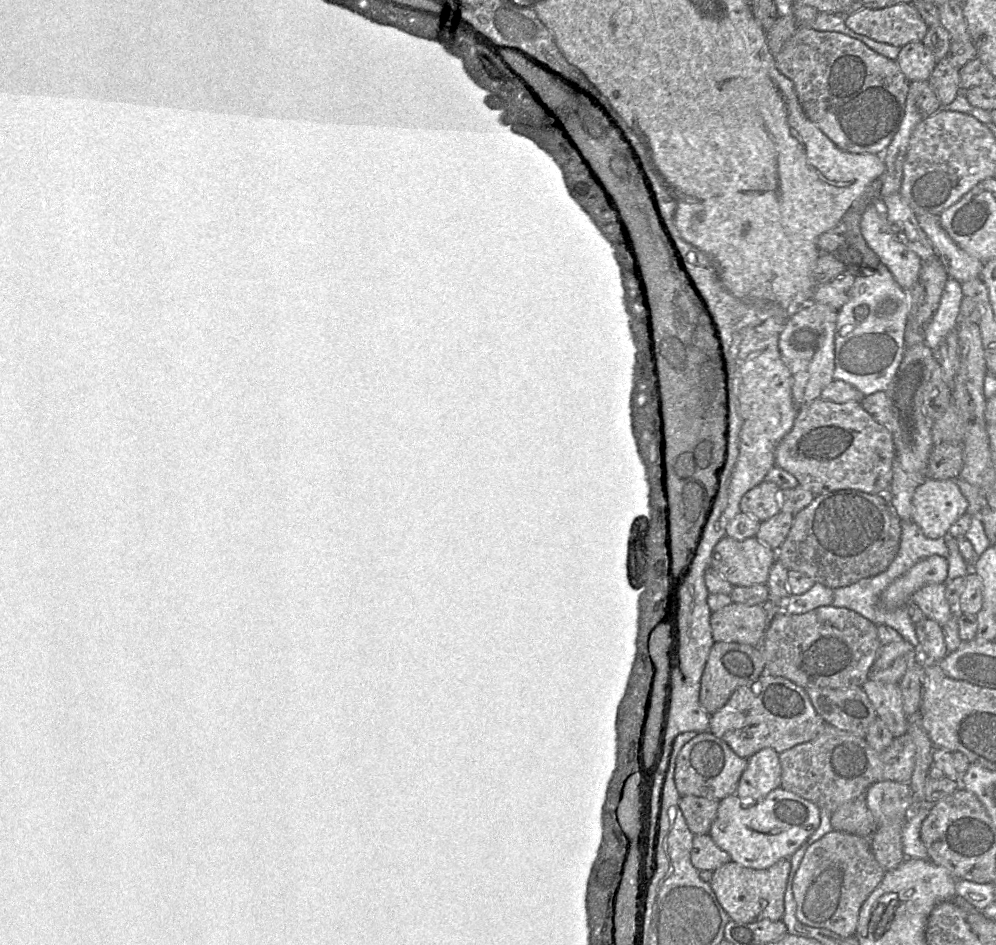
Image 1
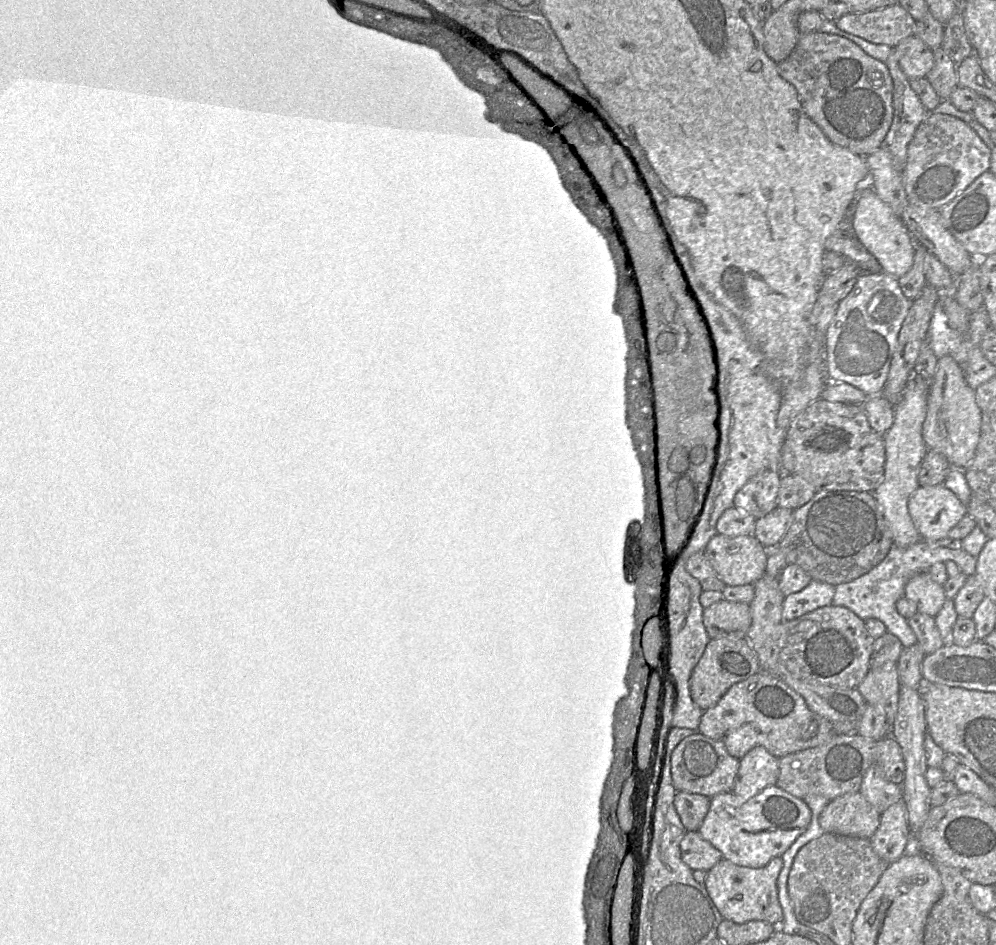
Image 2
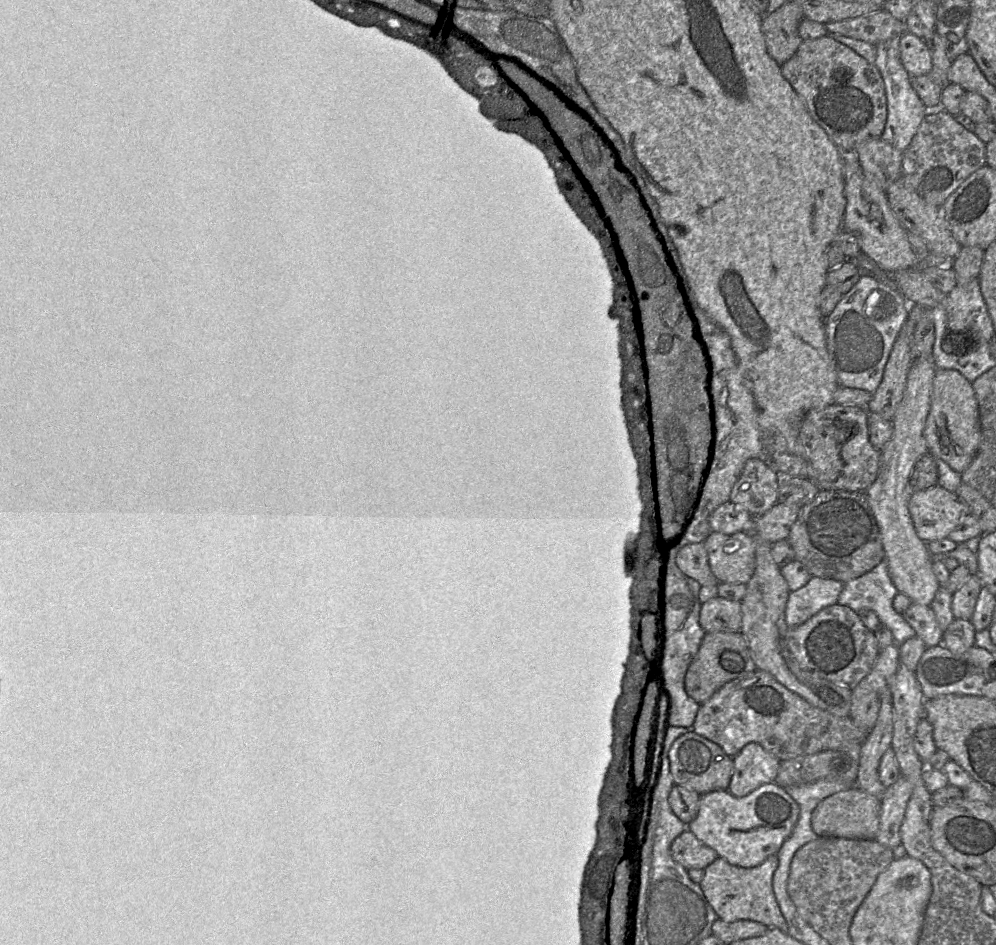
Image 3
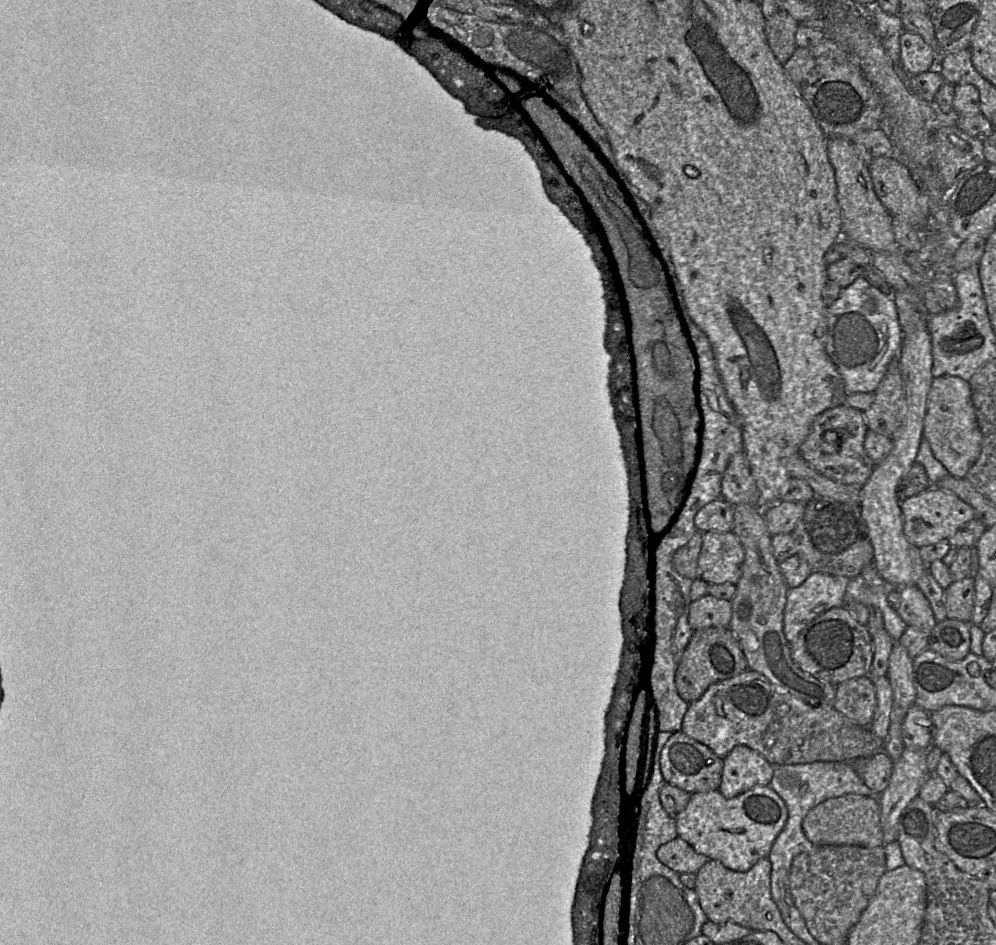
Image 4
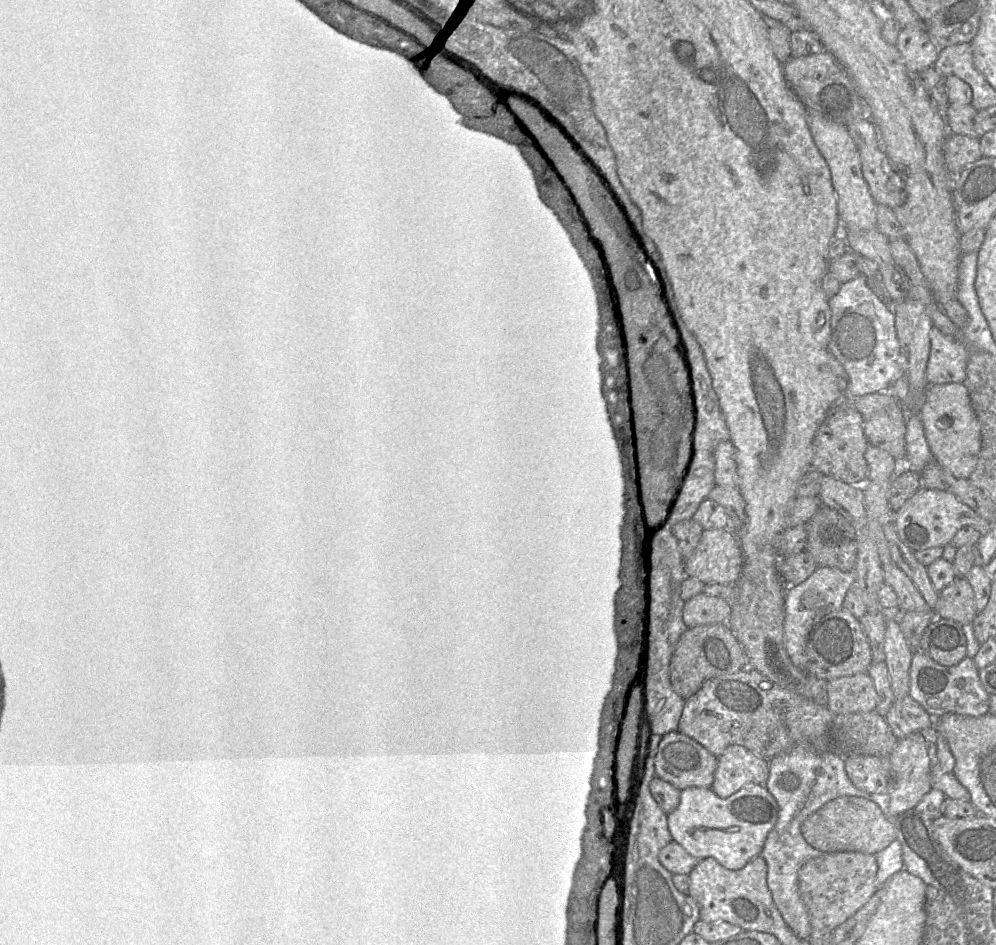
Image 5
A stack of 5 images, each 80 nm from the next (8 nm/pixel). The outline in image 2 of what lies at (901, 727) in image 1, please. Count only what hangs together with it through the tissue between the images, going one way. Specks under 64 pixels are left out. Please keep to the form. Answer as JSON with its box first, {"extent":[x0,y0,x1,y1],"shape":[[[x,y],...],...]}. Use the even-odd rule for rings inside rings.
{"extent":[857,663,900,727],"shape":[[[886,663],[881,668],[870,669],[857,689],[868,704],[884,710],[892,727],[898,710],[900,691],[897,663]]]}

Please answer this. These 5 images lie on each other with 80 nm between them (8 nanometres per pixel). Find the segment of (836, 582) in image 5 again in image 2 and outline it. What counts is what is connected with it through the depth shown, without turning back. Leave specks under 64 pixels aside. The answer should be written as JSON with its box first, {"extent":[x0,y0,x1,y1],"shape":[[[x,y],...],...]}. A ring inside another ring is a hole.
{"extent":[783,580,835,621],"shape":[[[812,580],[804,589],[785,596],[783,620],[791,621],[833,603],[835,586]]]}

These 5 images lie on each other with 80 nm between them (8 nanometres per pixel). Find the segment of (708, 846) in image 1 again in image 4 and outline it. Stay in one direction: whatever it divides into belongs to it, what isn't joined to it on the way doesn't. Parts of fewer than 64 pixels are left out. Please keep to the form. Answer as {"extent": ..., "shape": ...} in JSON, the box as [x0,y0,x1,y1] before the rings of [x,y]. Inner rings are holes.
{"extent":[658,837,710,874],"shape":[[[679,837],[659,847],[658,860],[678,874],[697,873],[710,860],[698,854],[687,842]]]}

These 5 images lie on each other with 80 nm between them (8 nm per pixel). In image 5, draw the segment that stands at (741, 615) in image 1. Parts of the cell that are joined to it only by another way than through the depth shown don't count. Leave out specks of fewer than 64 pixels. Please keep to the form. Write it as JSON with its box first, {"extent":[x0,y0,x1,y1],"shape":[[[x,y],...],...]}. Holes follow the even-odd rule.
{"extent":[683,593,732,628],"shape":[[[700,593],[685,602],[683,621],[688,628],[727,623],[731,611],[732,601]]]}

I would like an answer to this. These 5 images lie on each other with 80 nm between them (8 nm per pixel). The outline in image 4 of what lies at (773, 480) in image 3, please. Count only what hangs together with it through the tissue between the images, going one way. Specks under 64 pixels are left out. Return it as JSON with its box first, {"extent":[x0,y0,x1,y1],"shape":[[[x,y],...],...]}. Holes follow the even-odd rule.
{"extent":[721,452,760,505],"shape":[[[743,452],[735,454],[722,478],[721,498],[732,505],[760,505],[760,492]]]}

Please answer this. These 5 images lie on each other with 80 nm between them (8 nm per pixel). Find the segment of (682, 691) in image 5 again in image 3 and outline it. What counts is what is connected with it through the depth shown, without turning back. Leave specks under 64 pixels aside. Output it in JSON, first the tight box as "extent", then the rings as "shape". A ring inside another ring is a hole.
{"extent":[685,632,756,705],"shape":[[[708,632],[705,634],[698,652],[686,672],[685,691],[694,702],[701,705],[726,683],[745,677],[756,670],[748,641],[741,632]]]}

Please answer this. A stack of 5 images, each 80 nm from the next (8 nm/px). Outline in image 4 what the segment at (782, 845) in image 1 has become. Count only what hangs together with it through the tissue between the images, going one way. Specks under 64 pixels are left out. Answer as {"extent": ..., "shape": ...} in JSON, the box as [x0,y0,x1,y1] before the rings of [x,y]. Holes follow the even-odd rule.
{"extent":[675,785,788,872],"shape":[[[768,785],[768,786],[753,787],[752,789],[736,797],[733,797],[731,799],[726,799],[718,790],[690,794],[690,800],[686,808],[675,818],[675,823],[676,823],[677,837],[687,842],[698,854],[702,854],[709,859],[718,860],[726,868],[730,870],[738,871],[738,872],[745,872],[749,870],[751,867],[753,867],[761,858],[765,858],[768,856],[776,837],[785,826],[787,817],[788,817],[788,811],[787,811],[784,801]]]}

